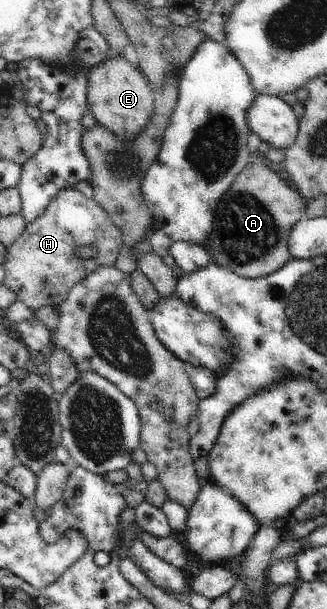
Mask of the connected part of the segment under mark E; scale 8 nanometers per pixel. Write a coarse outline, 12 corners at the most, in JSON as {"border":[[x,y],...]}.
{"border":[[125,56],[88,74],[97,124],[130,142],[144,130],[155,96]]}

